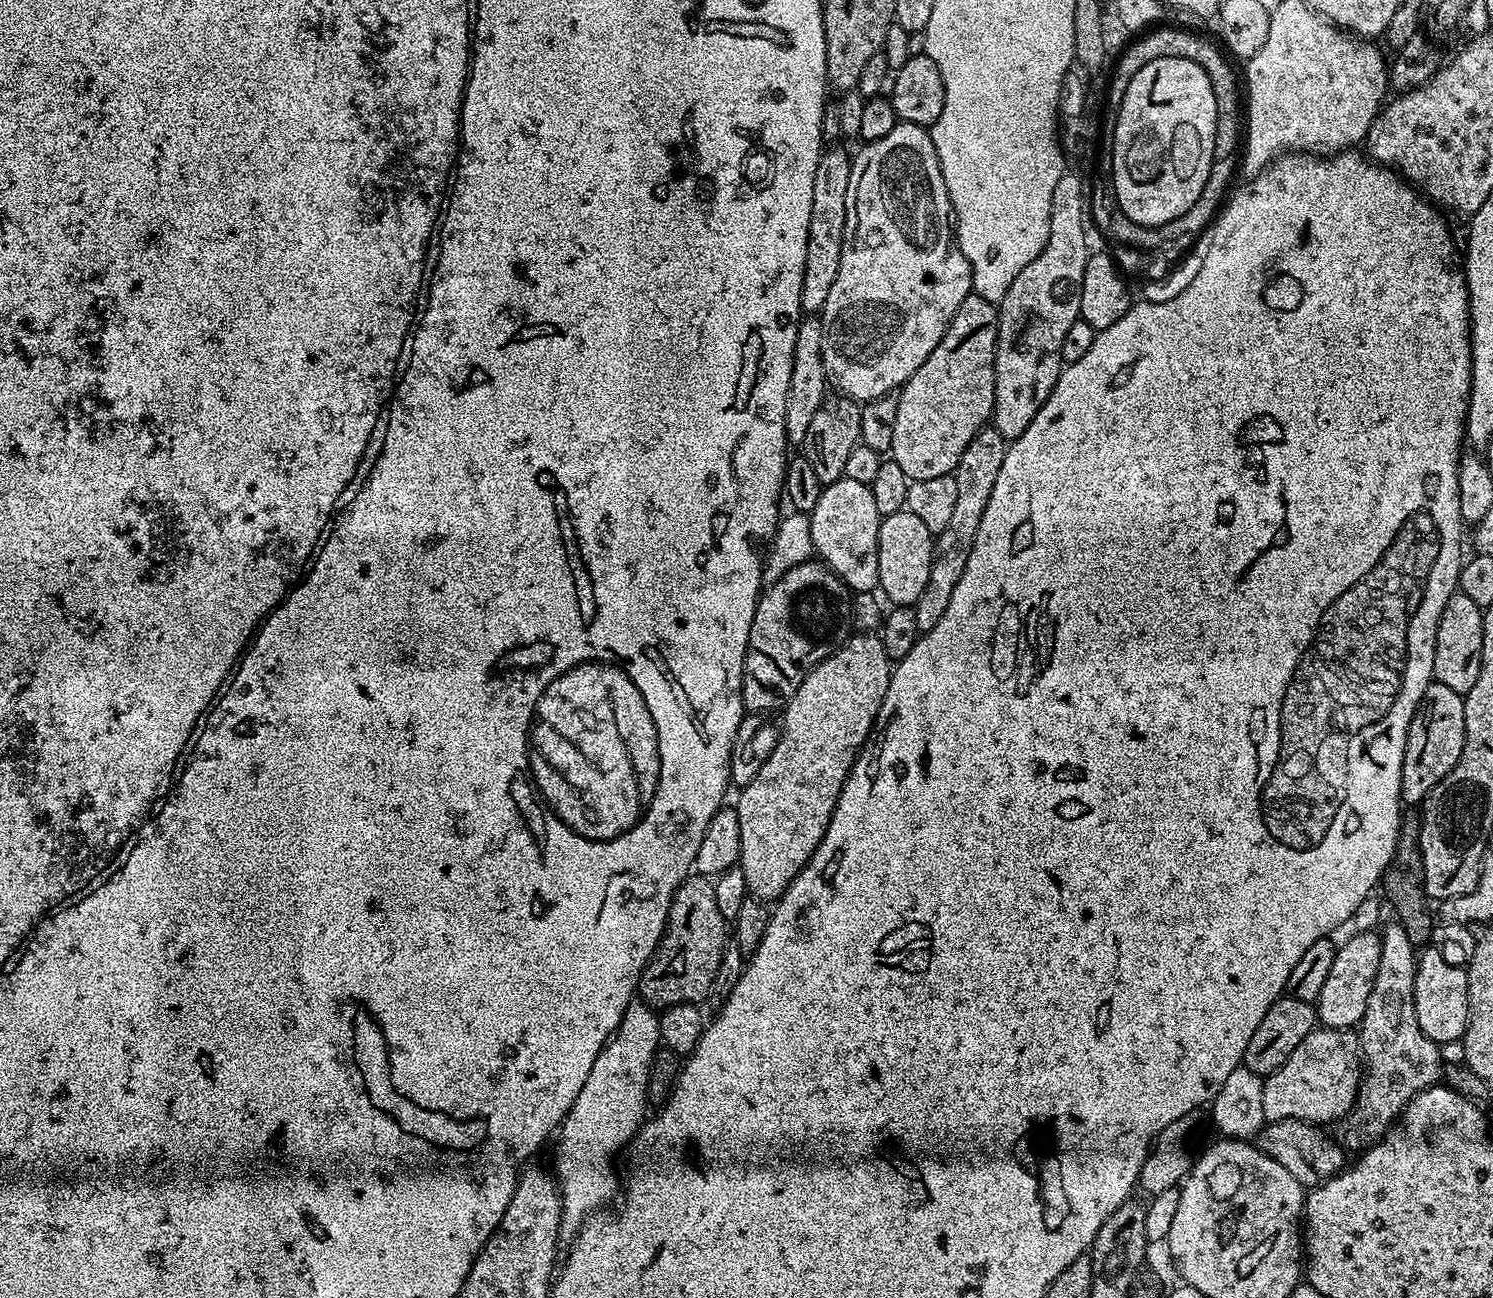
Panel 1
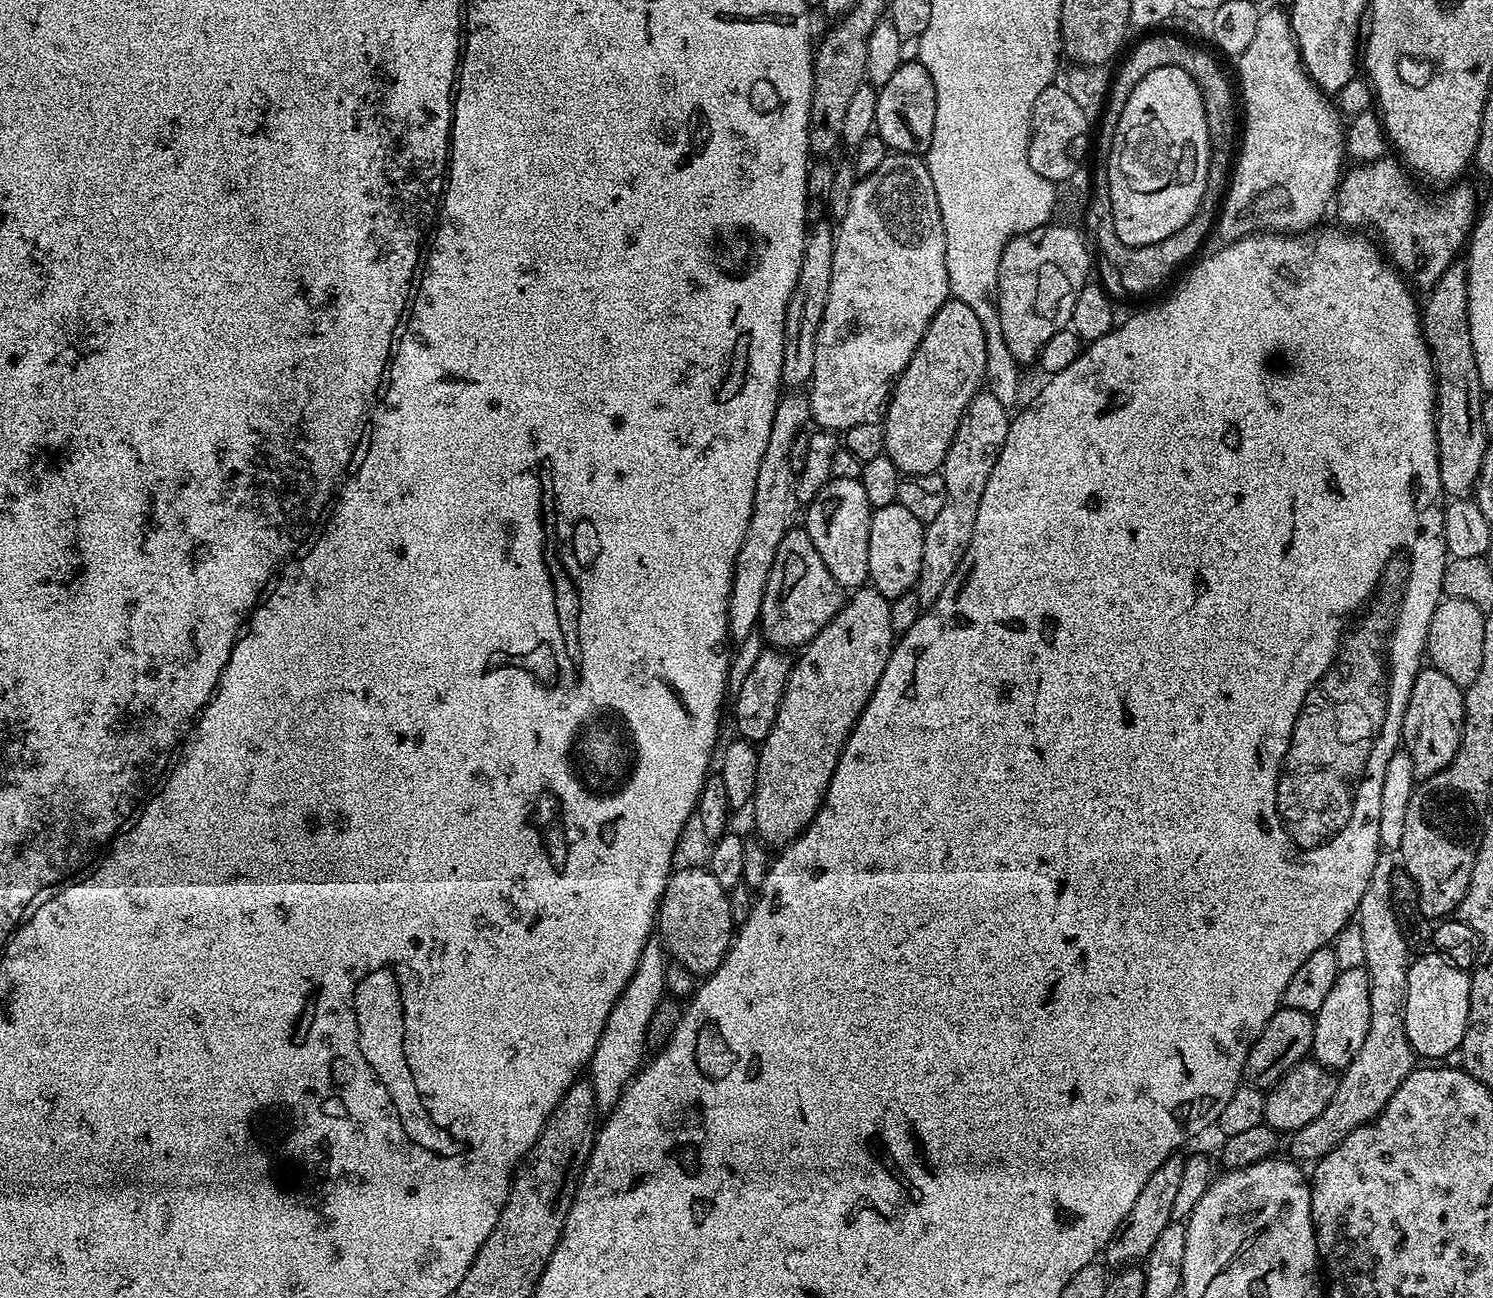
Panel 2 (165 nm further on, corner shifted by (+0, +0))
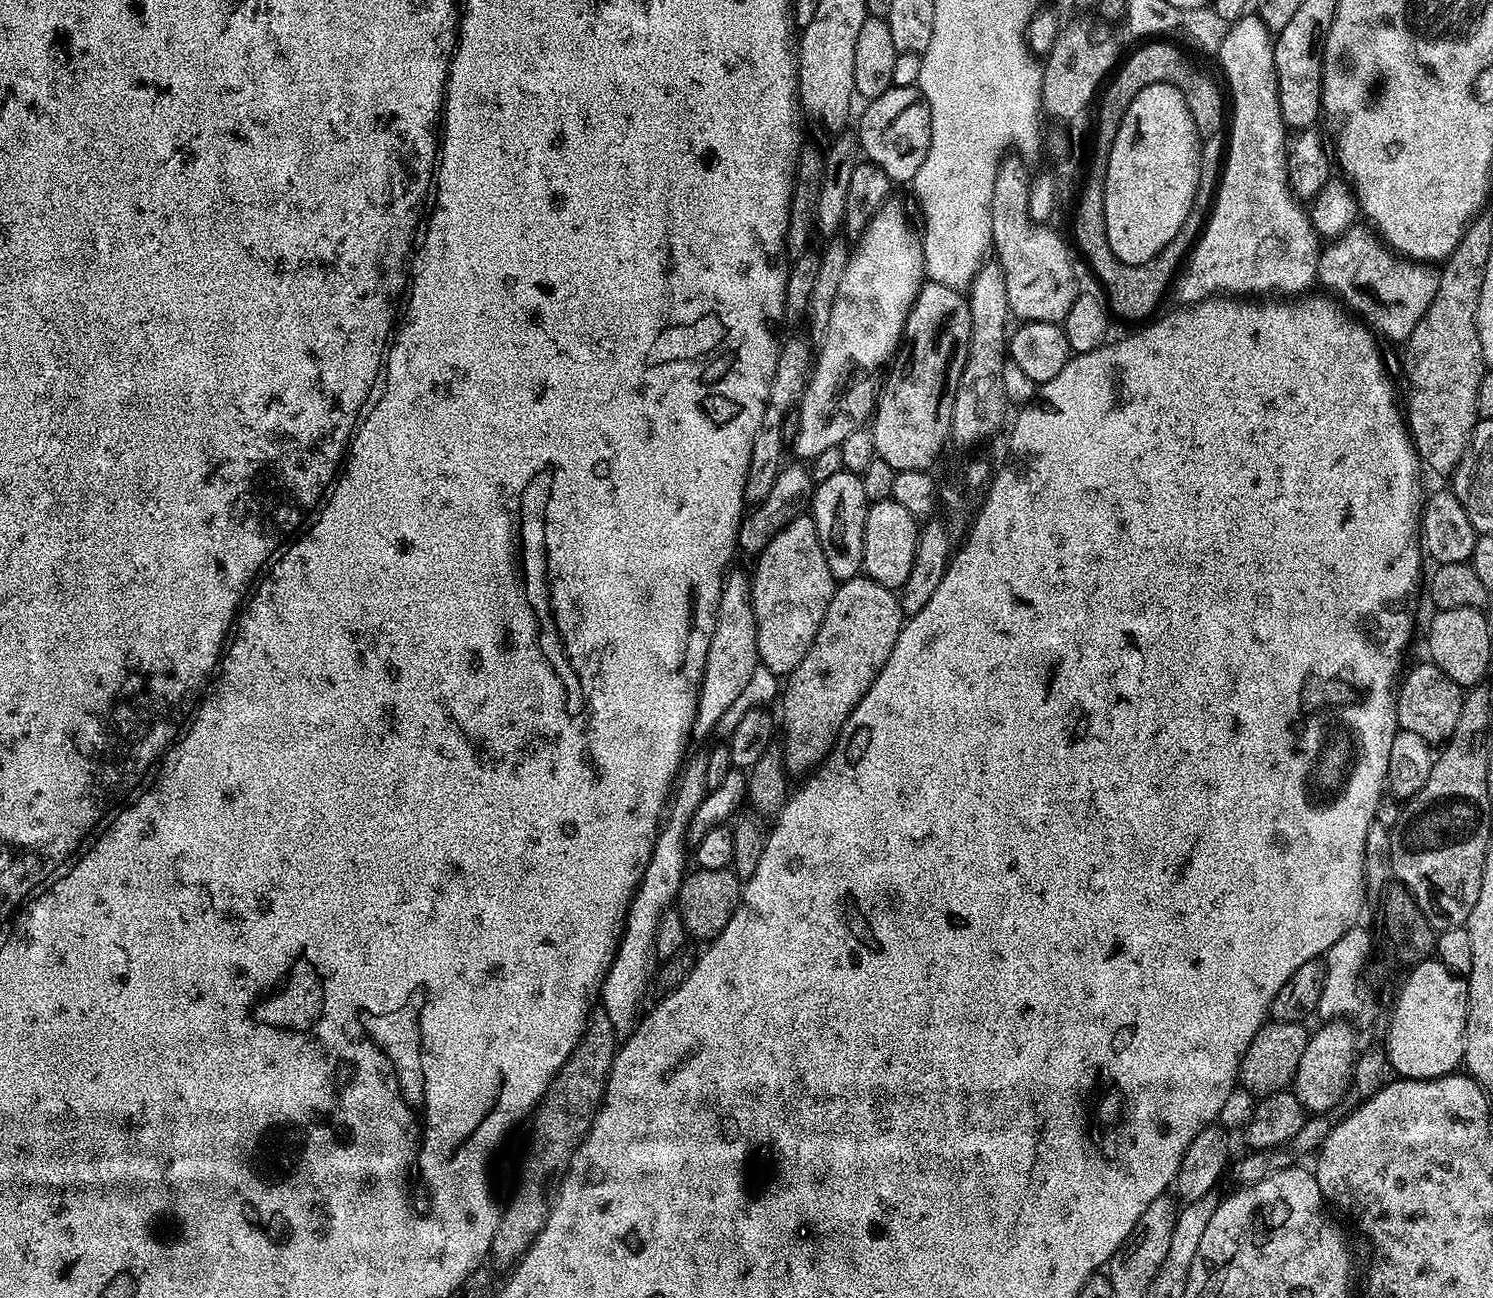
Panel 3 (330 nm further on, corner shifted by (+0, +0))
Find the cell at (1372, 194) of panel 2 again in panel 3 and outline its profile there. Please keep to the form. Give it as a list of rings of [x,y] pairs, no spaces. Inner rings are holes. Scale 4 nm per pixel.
[[[1353,226],[1333,239],[1321,251],[1316,274],[1319,283],[1321,285],[1324,283],[1329,288],[1325,288],[1329,293],[1335,294],[1353,313],[1359,314],[1363,323],[1375,329],[1383,339],[1385,336],[1388,340],[1404,342],[1414,330],[1414,326],[1422,322],[1422,314],[1430,310],[1430,302],[1434,302],[1434,294],[1438,294],[1440,273],[1431,263],[1409,260],[1401,256],[1399,252],[1383,243],[1381,237],[1371,227],[1368,228]]]

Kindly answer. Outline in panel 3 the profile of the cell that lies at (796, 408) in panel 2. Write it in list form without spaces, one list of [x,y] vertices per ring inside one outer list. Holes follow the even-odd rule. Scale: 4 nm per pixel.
[[[729,571],[724,578],[720,605],[716,611],[716,629],[710,638],[710,650],[706,654],[704,677],[700,683],[696,720],[692,723],[692,736],[704,736],[715,729],[722,710],[727,710],[742,694],[750,674],[760,663],[758,634],[752,605],[752,580],[744,572]]]

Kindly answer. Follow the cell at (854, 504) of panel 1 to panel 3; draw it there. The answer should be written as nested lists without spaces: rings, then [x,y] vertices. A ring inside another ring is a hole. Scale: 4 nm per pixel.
[[[839,472],[834,478],[816,484],[812,493],[810,515],[816,523],[816,537],[820,540],[826,566],[836,582],[853,580],[861,575],[864,563],[864,527],[870,502],[862,482],[855,472]]]

